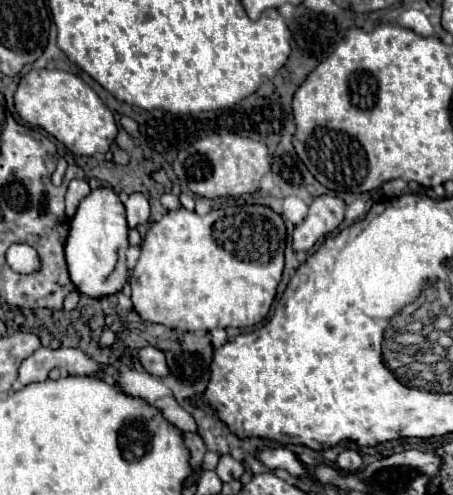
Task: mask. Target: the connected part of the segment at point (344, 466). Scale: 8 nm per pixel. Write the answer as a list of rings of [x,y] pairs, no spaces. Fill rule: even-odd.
[[[346,449],[346,451],[342,451],[342,453],[338,455],[336,463],[338,463],[338,467],[340,467],[342,471],[358,471],[358,469],[362,467],[362,457],[358,455],[358,451]]]

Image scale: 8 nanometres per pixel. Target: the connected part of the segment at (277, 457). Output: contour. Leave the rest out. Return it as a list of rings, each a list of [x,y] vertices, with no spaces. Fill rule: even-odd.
[[[286,447],[278,449],[264,449],[258,453],[258,459],[268,467],[268,469],[284,469],[292,477],[304,477],[308,475],[304,463]]]

